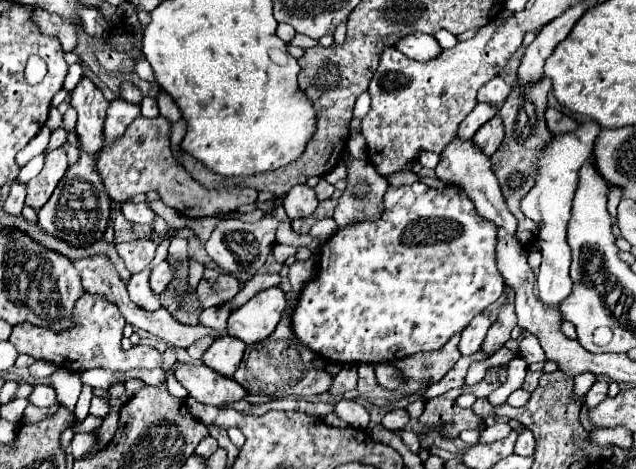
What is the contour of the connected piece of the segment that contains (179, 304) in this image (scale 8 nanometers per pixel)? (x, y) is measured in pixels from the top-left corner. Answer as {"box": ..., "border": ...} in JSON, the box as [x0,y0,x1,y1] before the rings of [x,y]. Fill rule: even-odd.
{"box":[159,260,201,326],"border":[[[187,260],[173,262],[175,264],[175,274],[169,282],[169,286],[159,294],[161,306],[167,308],[167,312],[181,324],[189,324],[195,326],[199,322],[199,314],[201,314],[201,304],[197,300],[195,290],[189,288],[189,280],[187,280]]]}

